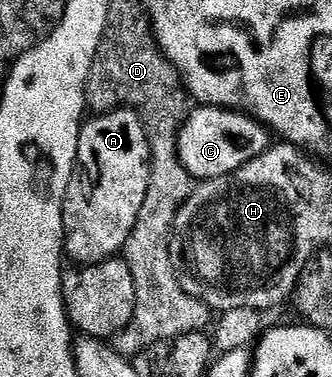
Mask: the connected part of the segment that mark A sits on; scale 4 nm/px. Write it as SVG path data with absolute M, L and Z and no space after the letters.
M121 108L118 110L109 110L107 114L97 114L89 117L87 121L80 127L80 143L78 144L78 152L76 153L76 168L72 176L72 183L68 185L68 194L64 198L64 253L70 259L73 258L73 263L79 264L80 266L93 266L99 262L104 262L107 258L115 258L123 251L125 244L130 240L130 232L134 232L134 224L140 219L140 213L142 212L142 204L148 200L148 185L150 184L150 176L152 175L152 146L148 143L148 131L144 128L144 122L140 119L139 114L134 110L127 108Z

